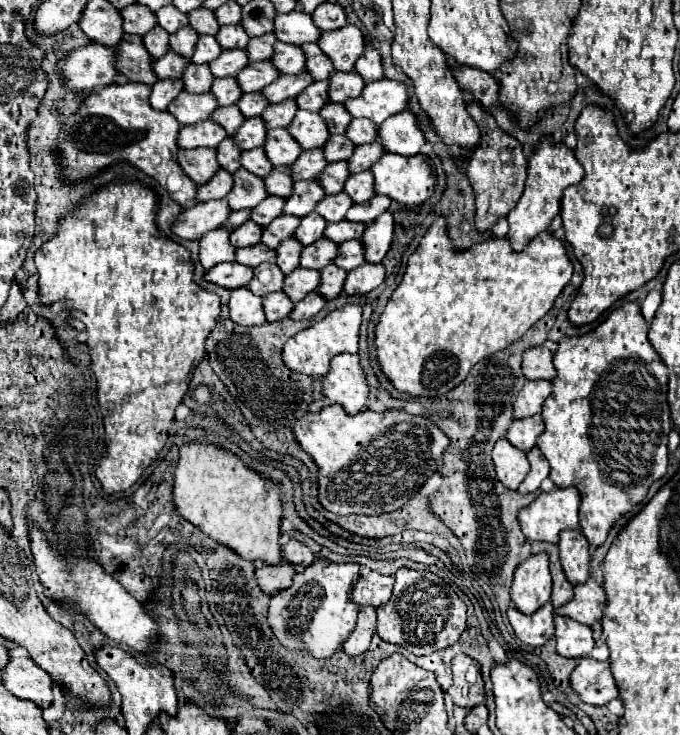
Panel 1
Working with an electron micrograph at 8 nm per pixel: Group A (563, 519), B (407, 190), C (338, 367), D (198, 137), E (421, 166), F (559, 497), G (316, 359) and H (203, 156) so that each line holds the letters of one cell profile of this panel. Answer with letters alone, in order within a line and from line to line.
A F
B E
C
D
G
H

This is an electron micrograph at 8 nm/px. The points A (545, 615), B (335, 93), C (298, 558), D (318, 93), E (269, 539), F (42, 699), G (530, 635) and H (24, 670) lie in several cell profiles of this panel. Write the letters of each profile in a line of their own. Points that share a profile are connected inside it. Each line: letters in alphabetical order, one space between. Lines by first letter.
A G
B
C
D
E
F H

